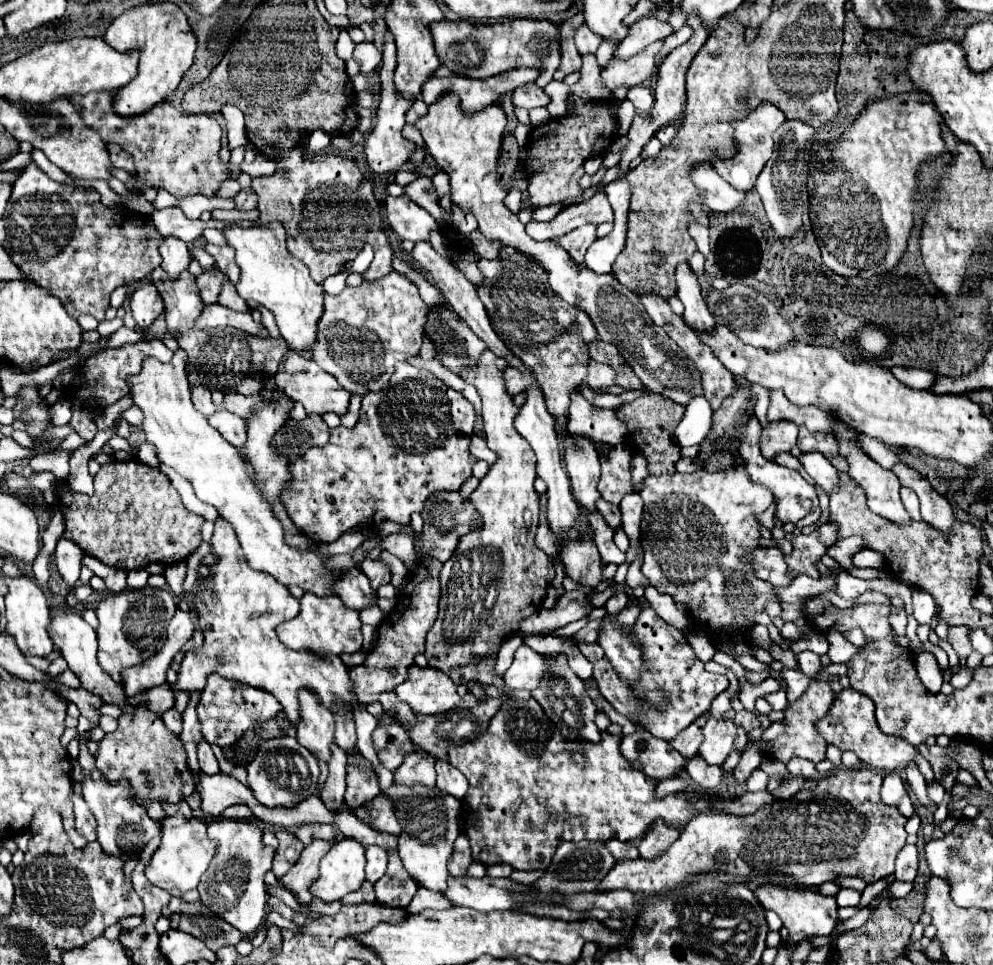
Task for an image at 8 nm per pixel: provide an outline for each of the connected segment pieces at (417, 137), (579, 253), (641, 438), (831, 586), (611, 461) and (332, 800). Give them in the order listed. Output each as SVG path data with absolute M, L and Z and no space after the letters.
M406 124L402 130L402 135L405 139L412 141L418 147L425 146L420 131L412 124Z
M586 223L570 233L566 233L564 237L558 237L554 239L558 245L562 245L574 259L578 265L584 265L584 253L586 249L596 241L596 225L592 223Z
M638 377L626 379L626 381L628 381L628 385L634 383L632 389L640 389L642 395L636 401L632 401L630 405L624 405L622 409L616 411L616 417L620 421L624 421L628 427L628 441L624 441L624 445L630 451L634 451L634 453L638 451L640 455L646 457L650 475L672 475L672 473L676 473L674 465L680 461L680 445L674 441L674 429L678 427L678 423L684 417L684 411L686 411L684 405L678 405L664 395L656 395L656 393L648 391L640 383Z
M821 561L816 563L822 580L814 580L804 574L798 575L786 588L774 588L774 594L780 603L803 603L825 590L835 590L836 583L831 578L829 568Z
M624 445L610 449L608 457L600 457L602 477L598 481L600 495L618 505L626 493L632 493L632 475L630 475L632 453Z
M334 743L334 747L330 747L332 757L328 763L328 779L320 789L320 799L324 801L324 805L330 811L338 811L342 809L342 801L344 801L344 789L346 789L346 751L342 751L342 747L338 747Z

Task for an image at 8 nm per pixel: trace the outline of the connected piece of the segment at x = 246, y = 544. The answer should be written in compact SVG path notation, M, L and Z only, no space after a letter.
M174 351L170 363L162 363L156 357L146 357L138 375L126 379L130 383L130 397L142 409L142 429L146 441L154 445L160 463L172 467L178 475L188 479L200 501L214 505L218 513L232 523L238 541L242 545L246 563L256 571L266 571L282 585L300 585L304 591L324 595L338 579L338 571L324 571L324 559L310 551L298 551L286 545L282 525L272 515L268 501L258 491L246 471L238 449L234 449L222 435L206 423L206 417L198 413L190 401L190 385L186 375L186 353Z

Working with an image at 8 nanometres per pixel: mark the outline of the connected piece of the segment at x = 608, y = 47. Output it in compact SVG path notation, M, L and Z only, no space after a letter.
M603 39L597 52L595 53L597 63L601 70L607 67L612 59L615 45L612 40Z

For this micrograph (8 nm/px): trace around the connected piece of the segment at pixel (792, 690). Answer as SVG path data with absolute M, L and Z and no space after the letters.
M784 667L782 677L787 684L787 700L788 705L798 699L807 689L811 679L807 677L801 670L794 670Z

